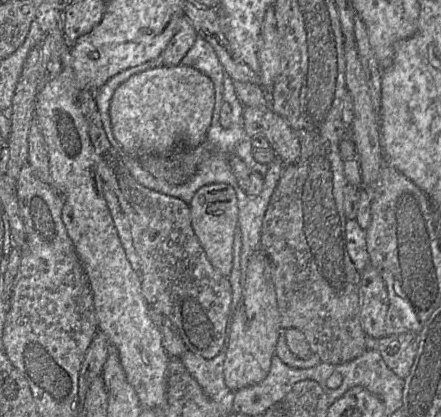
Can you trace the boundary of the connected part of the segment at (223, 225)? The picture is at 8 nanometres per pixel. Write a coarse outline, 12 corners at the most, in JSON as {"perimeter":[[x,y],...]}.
{"perimeter":[[202,186],[189,206],[193,230],[215,269],[228,277],[237,195]]}

